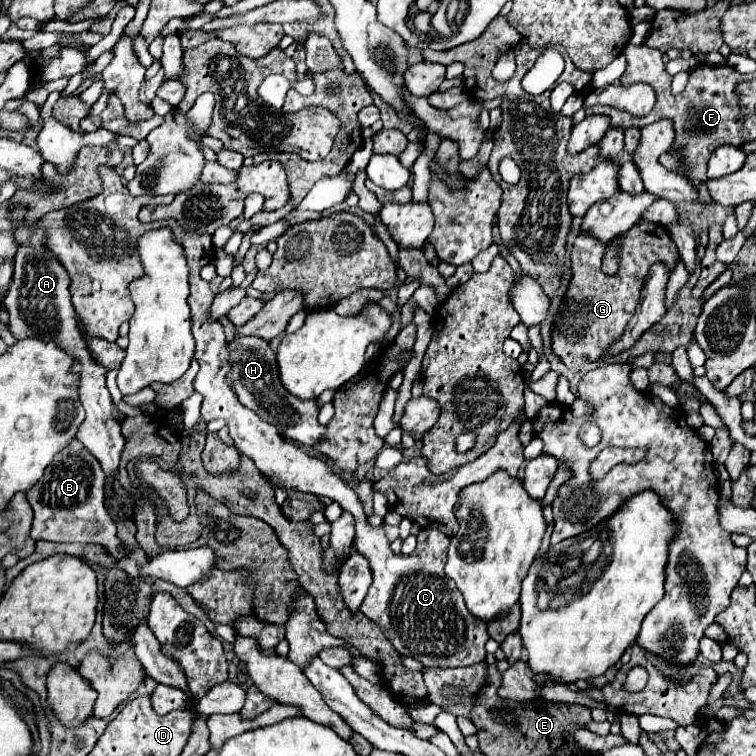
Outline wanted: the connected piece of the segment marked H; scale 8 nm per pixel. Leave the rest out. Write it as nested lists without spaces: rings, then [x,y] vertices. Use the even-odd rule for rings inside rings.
[[[236,335],[228,343],[228,355],[232,357],[232,369],[228,371],[228,381],[238,397],[238,401],[256,411],[264,421],[270,425],[276,425],[278,433],[286,439],[292,439],[304,447],[314,447],[318,441],[324,439],[324,431],[328,425],[322,425],[318,421],[318,399],[312,401],[300,401],[298,397],[292,397],[280,385],[280,371],[276,369],[276,355],[268,341],[262,337],[244,337]]]

